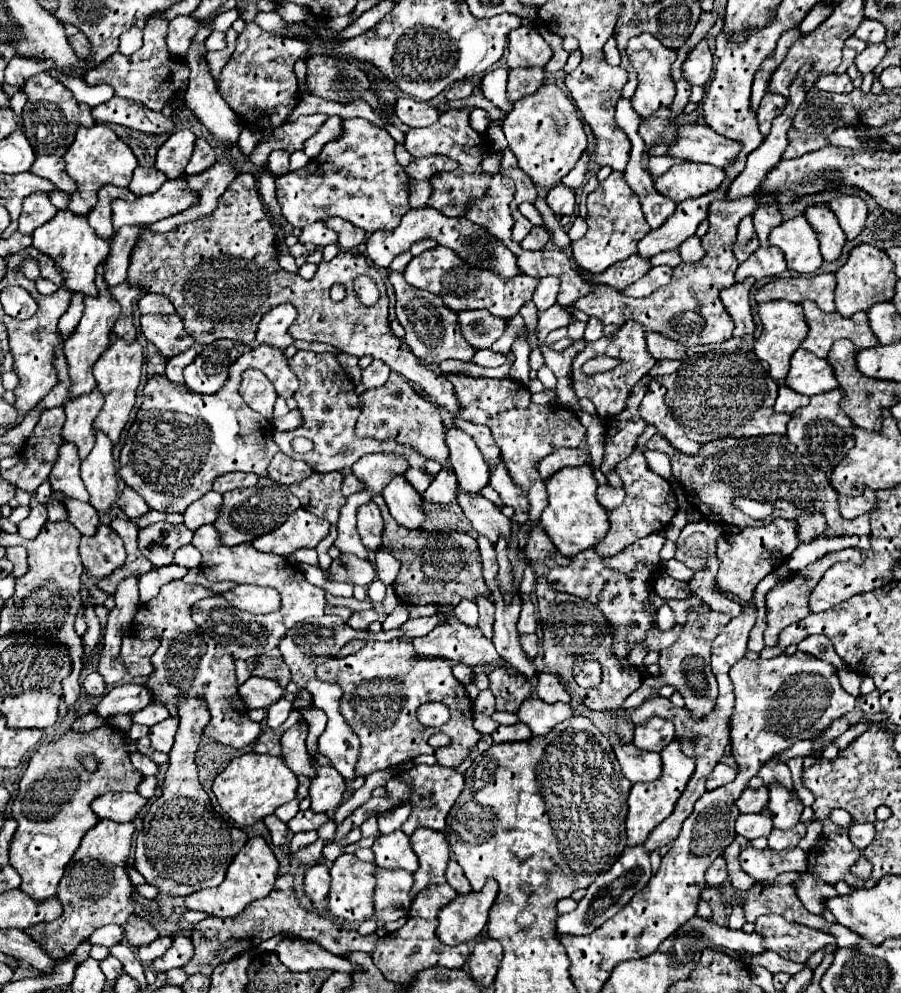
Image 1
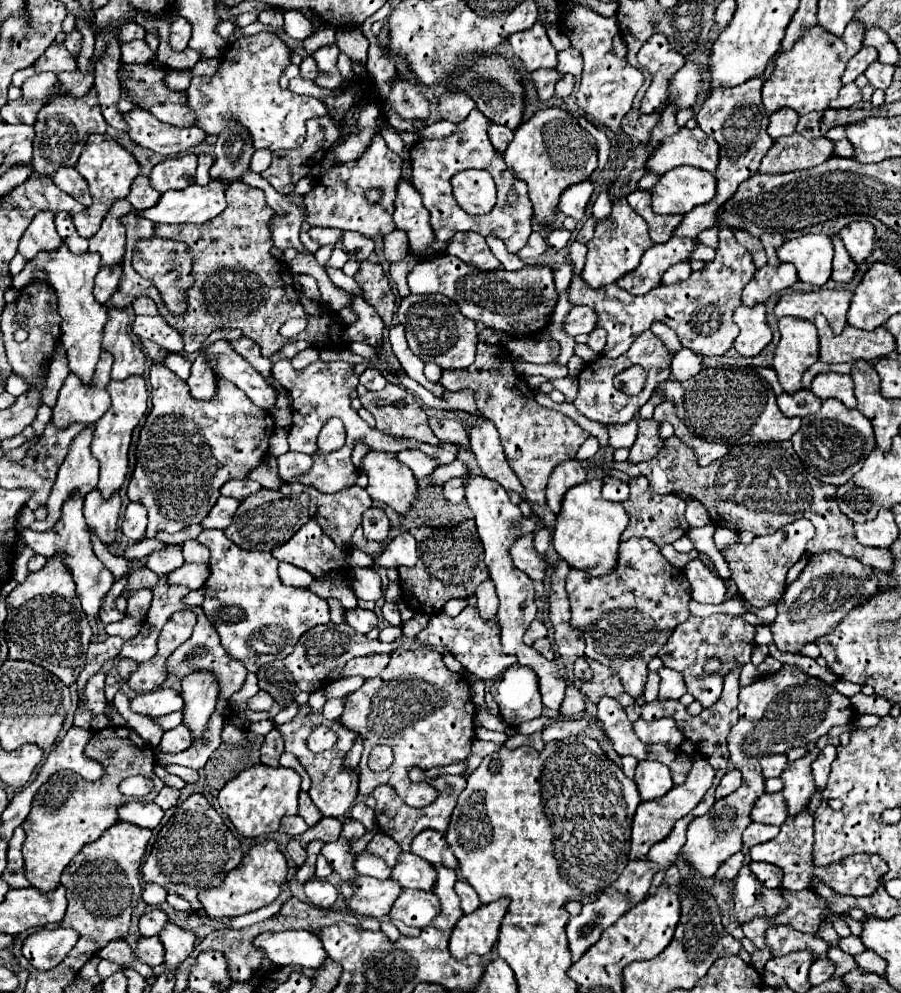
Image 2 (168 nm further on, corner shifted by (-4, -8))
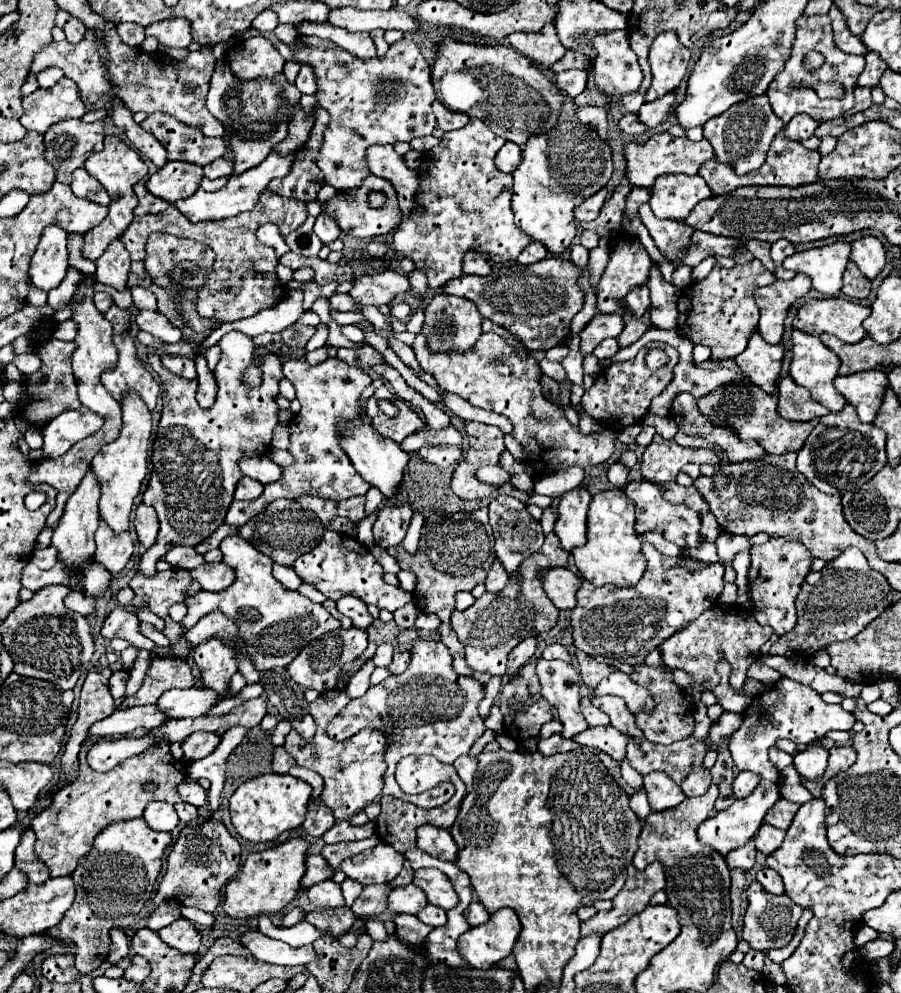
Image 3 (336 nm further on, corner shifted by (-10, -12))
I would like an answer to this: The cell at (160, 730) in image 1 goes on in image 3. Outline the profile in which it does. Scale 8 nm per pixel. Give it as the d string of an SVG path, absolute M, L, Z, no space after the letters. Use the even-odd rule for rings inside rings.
M205 731L193 733L191 737L187 737L183 741L185 759L191 759L191 761L203 759L203 757L211 755L219 743L221 743L221 735L217 735L217 733L205 733Z

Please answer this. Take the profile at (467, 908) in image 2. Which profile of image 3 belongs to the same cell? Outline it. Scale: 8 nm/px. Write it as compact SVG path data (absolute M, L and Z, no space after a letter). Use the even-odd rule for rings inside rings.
M473 901L467 909L465 909L465 919L471 927L477 927L477 925L483 925L487 919L489 919L489 913L483 909L483 905L479 901Z

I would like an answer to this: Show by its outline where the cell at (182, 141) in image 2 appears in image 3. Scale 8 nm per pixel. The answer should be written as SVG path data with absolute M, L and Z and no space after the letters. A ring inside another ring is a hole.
M167 113L149 115L141 127L165 145L171 161L187 161L205 167L227 153L225 139L205 137L201 129L185 125Z

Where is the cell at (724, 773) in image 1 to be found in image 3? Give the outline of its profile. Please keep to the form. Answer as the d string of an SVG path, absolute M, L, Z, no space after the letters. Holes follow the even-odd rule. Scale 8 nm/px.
M741 771L735 781L733 781L733 791L735 795L741 799L741 797L747 797L753 793L753 789L759 785L761 777L757 773L751 773L751 771Z

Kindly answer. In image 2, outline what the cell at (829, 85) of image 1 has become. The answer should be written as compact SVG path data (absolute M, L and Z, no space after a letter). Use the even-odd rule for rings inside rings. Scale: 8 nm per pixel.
M849 83L849 85L841 87L839 95L829 103L829 107L833 107L833 109L845 109L845 107L851 107L851 105L855 105L859 101L861 101L861 93L859 93L857 85Z

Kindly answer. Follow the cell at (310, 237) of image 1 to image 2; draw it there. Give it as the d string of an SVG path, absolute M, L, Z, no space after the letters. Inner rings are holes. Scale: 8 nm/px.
M309 229L309 235L321 247L323 245L335 245L341 239L341 231L339 229Z

